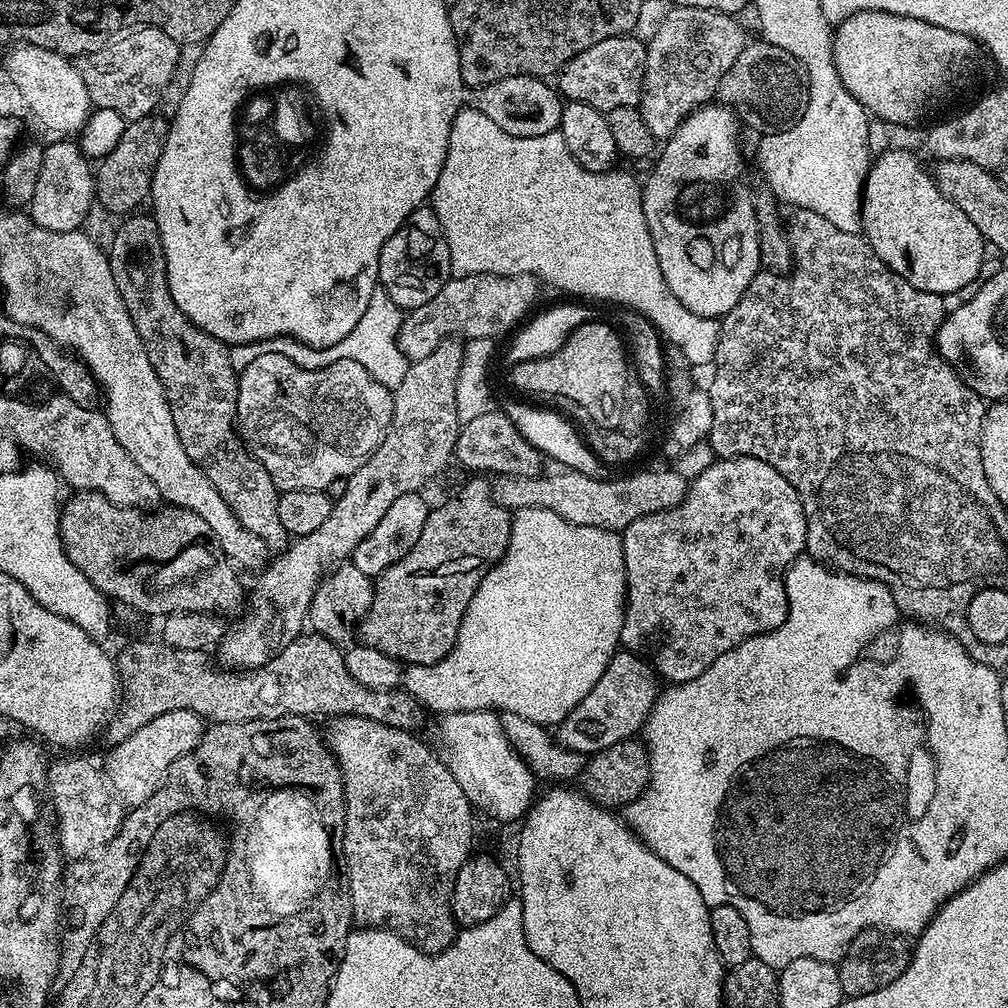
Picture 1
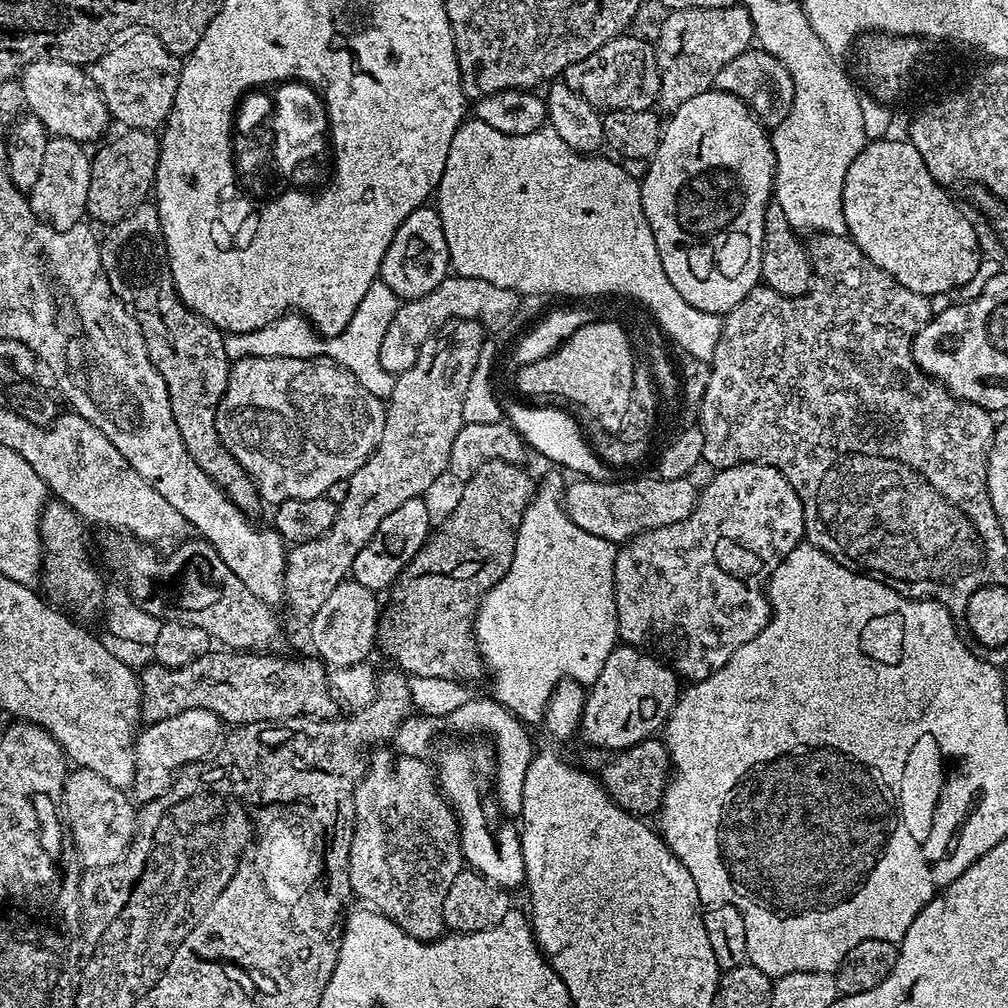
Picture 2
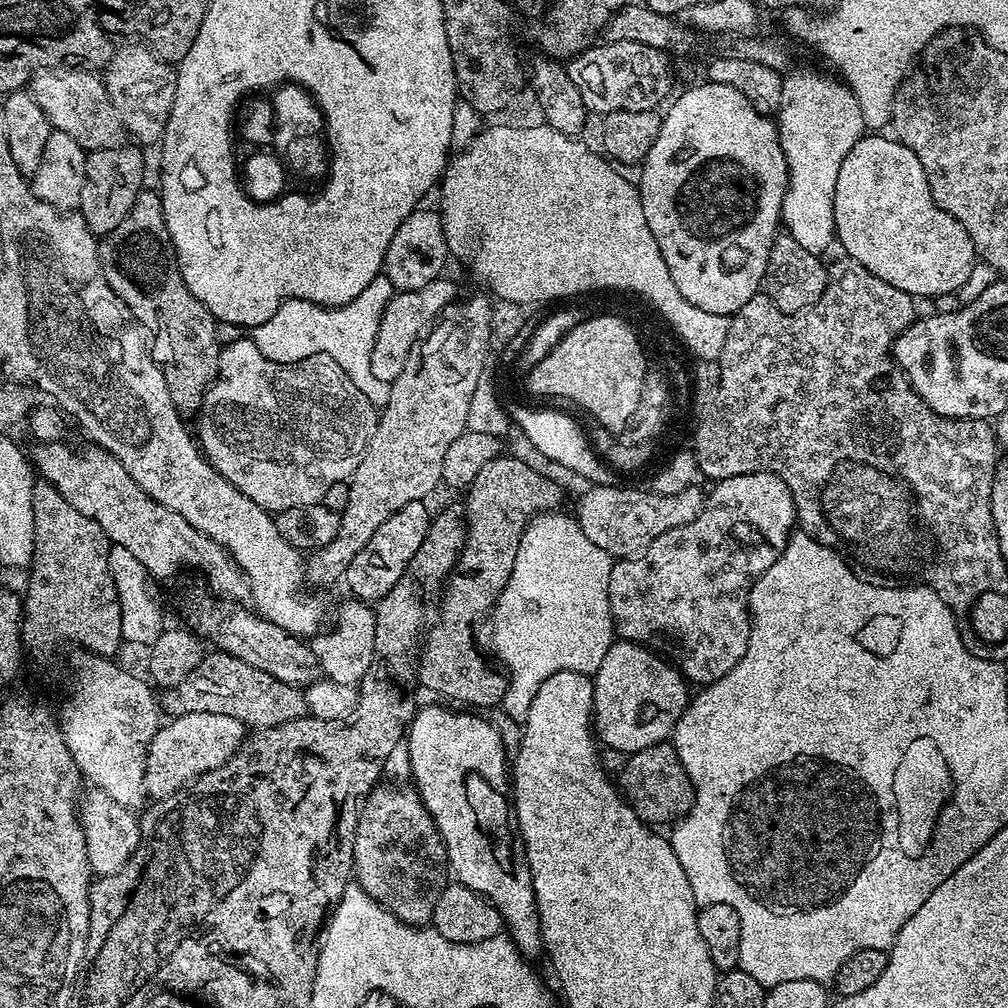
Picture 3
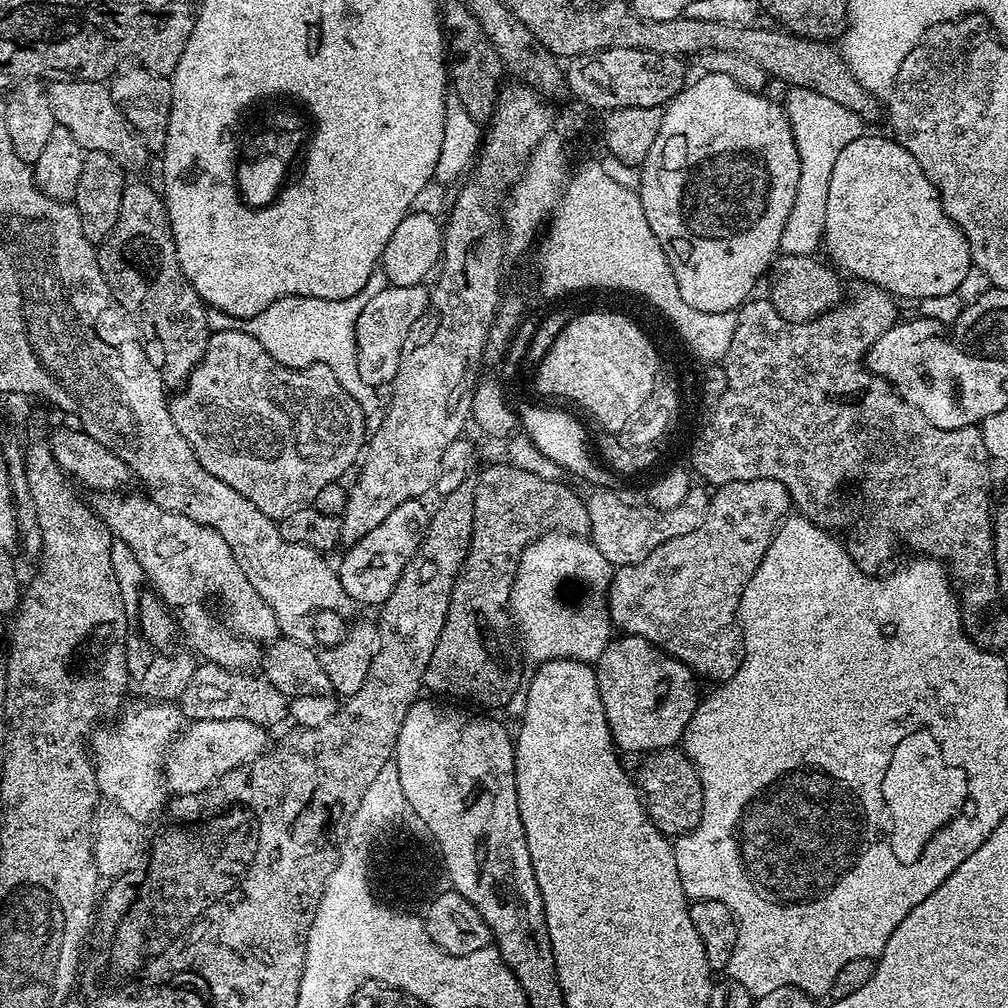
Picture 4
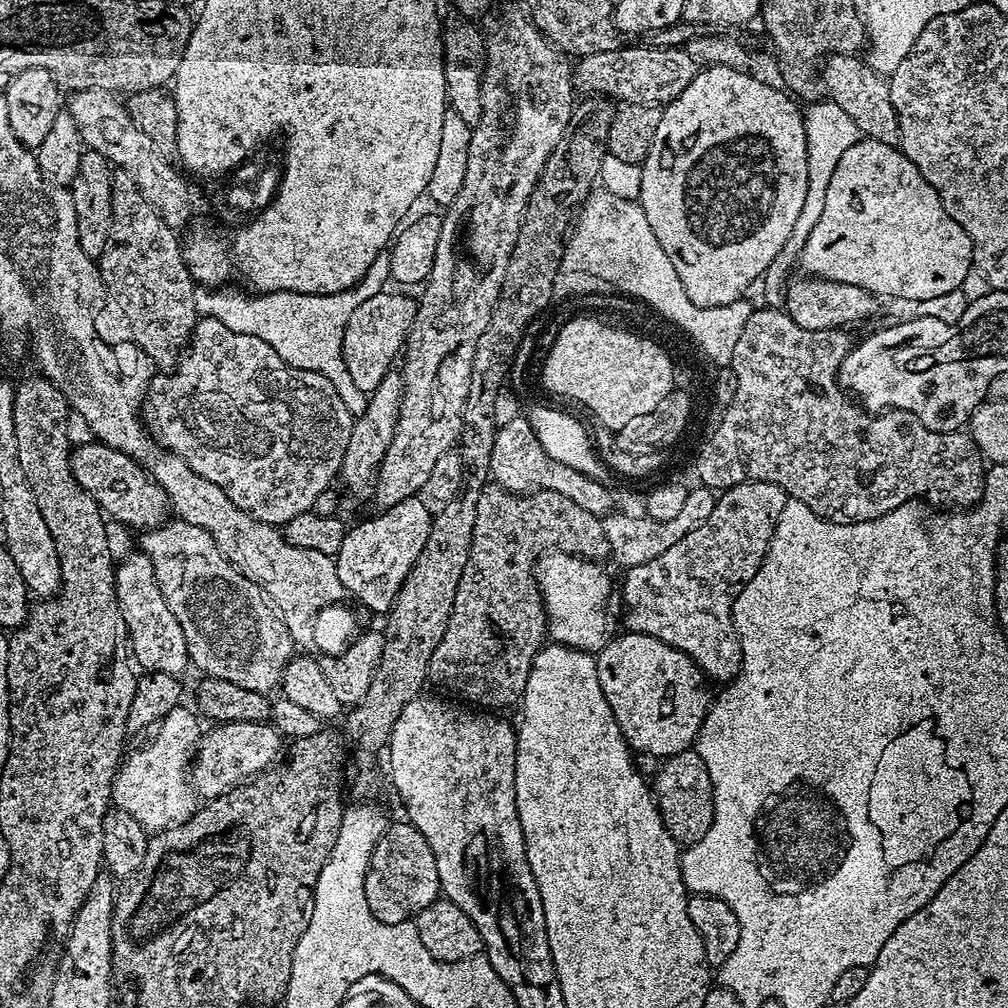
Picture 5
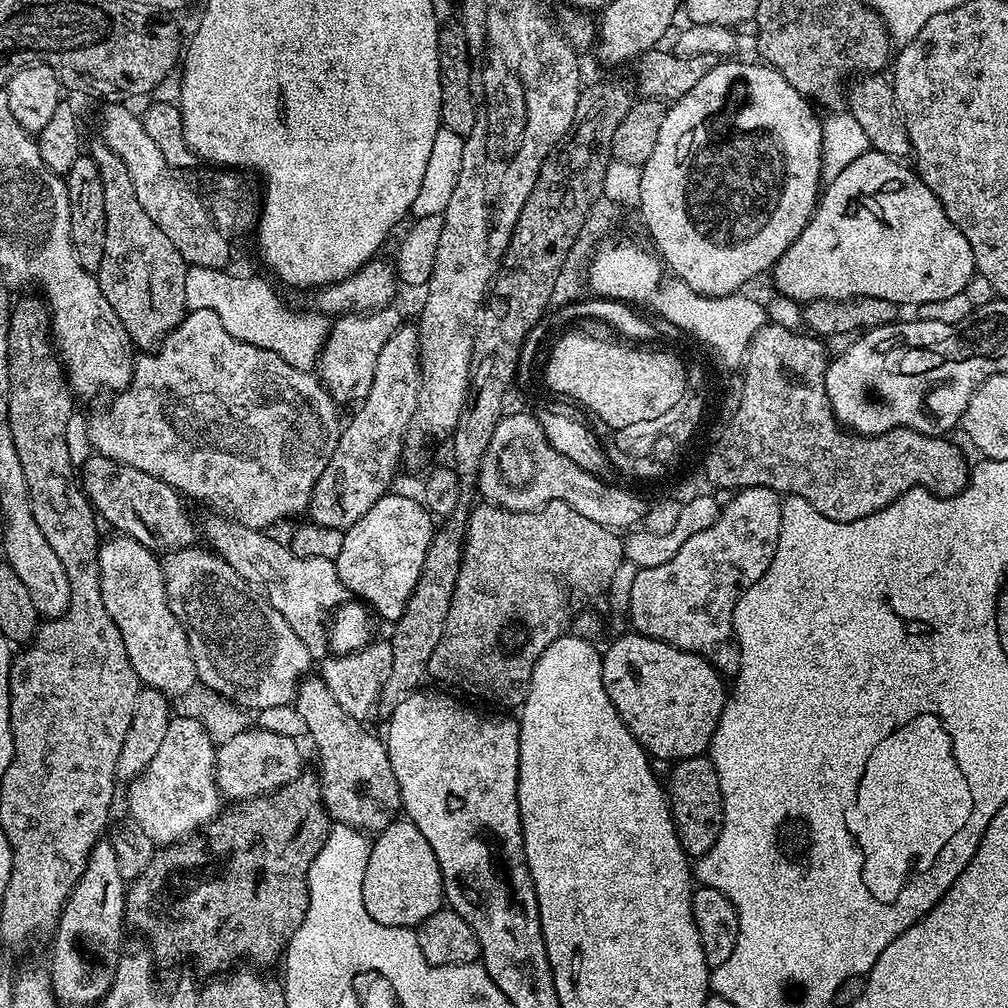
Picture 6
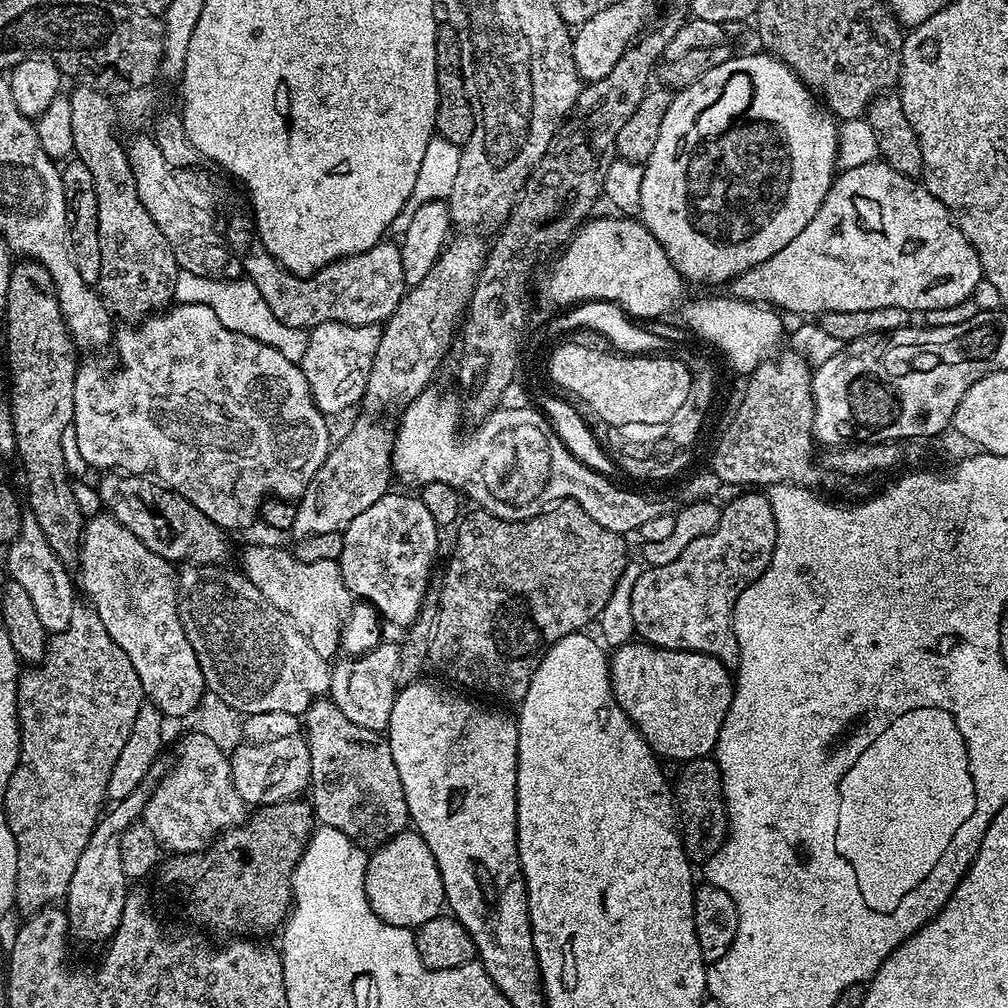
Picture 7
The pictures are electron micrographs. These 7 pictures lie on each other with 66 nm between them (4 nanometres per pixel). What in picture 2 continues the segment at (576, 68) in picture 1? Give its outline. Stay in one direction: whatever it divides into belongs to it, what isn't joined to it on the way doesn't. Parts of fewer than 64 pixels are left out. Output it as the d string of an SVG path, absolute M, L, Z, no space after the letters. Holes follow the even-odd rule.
M633 34L616 36L606 46L598 46L594 54L586 54L562 74L563 83L570 86L590 106L601 113L614 110L649 110L660 95L660 71L656 65L656 50L651 43Z

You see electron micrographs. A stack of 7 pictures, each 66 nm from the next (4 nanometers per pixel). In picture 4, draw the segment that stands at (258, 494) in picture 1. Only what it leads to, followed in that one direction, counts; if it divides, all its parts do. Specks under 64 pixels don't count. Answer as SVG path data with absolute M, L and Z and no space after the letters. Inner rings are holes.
M125 183L122 210L118 210L118 222L114 222L114 230L110 230L110 234L99 245L98 255L100 269L114 298L132 315L133 320L142 325L142 332L146 337L143 341L144 349L150 362L159 370L162 382L172 390L183 388L206 354L210 335L209 309L194 290L194 286L190 286L186 274L182 274L172 228L168 225L168 208L164 204L163 195L157 189L155 192L148 184Z

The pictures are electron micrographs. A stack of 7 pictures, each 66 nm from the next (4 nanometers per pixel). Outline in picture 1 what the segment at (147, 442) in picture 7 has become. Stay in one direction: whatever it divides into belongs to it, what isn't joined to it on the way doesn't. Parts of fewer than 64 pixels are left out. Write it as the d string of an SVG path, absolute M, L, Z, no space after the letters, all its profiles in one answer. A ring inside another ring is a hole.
M262 354L258 358L254 358L254 362L250 362L250 366L246 366L246 370L242 370L238 374L238 398L236 399L236 431L240 433L240 439L248 445L253 456L258 462L262 462L262 466L266 466L266 474L270 474L270 478L276 483L280 492L289 492L290 490L328 490L331 484L343 482L349 476L354 474L354 470L358 470L358 466L362 466L370 458L370 454L374 454L374 450L384 441L384 436L388 432L388 427L392 421L392 397L393 389L382 386L382 382L378 382L366 370L366 366L362 366L357 360L335 360L332 364L325 364L318 368L303 368L301 364L290 362L290 358L286 358L282 354Z

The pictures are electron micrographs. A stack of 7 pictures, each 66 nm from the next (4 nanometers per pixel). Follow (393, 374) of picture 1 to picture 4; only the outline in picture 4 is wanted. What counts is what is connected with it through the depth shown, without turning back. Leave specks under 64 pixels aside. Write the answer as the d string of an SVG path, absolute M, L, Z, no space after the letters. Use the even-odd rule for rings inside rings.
M377 270L366 278L366 286L358 290L350 298L341 300L327 300L326 298L310 298L309 296L287 296L262 310L262 314L252 316L243 321L243 331L248 332L278 362L287 368L309 368L312 364L325 364L334 370L334 374L341 377L345 385L350 386L352 397L366 414L379 413L382 408L381 393L374 386L370 386L362 374L358 374L358 358L356 357L356 323L358 314L366 310L372 299L382 294L382 290L389 287L386 274Z

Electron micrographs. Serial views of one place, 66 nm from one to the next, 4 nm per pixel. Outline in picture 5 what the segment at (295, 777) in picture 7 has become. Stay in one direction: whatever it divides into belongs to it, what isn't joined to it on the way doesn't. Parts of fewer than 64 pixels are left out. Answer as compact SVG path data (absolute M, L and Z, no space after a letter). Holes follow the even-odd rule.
M234 720L221 723L213 732L203 733L195 761L190 768L190 779L199 797L215 798L226 794L249 778L267 772L277 763L282 736L268 722Z

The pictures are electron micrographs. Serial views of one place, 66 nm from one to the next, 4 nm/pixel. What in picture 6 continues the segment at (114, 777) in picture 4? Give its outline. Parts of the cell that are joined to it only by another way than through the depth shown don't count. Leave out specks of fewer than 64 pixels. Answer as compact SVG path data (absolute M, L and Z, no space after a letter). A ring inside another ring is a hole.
M175 715L166 730L166 741L162 742L161 749L154 754L150 766L140 776L129 781L127 785L129 817L142 827L153 844L167 846L180 843L181 840L201 831L205 824L220 814L223 799L216 782L216 749L215 741L198 720Z

